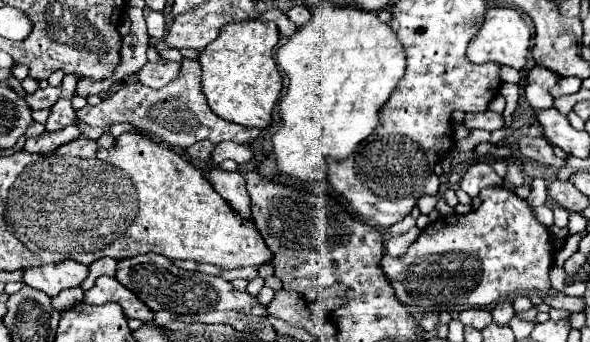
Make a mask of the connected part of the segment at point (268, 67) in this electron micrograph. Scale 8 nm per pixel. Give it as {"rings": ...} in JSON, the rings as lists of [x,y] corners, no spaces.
{"rings":[[[245,20],[225,24],[221,34],[201,52],[201,88],[209,100],[209,108],[219,118],[247,128],[267,128],[271,124],[271,114],[283,88],[273,58],[277,42],[279,32],[273,22]]]}

